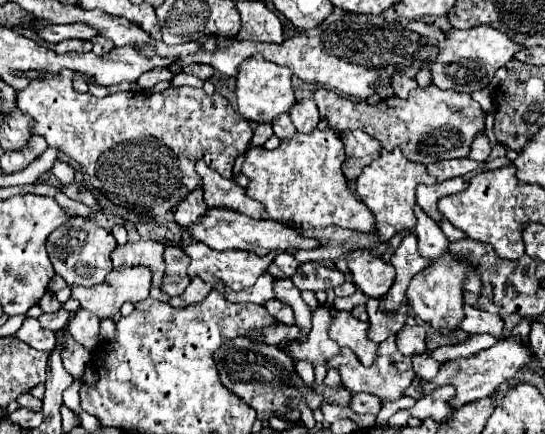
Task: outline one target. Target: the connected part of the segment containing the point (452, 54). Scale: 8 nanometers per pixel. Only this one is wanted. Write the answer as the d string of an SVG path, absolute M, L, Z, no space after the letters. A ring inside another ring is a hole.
M483 24L479 28L471 30L449 30L447 40L439 44L439 56L437 56L437 66L431 68L433 84L443 88L443 90L455 90L455 92L465 92L471 94L475 90L467 88L485 88L493 74L505 66L519 50L523 50L521 44L515 44L507 34L501 34L499 30ZM445 64L445 66L439 66Z

